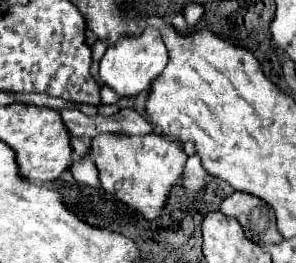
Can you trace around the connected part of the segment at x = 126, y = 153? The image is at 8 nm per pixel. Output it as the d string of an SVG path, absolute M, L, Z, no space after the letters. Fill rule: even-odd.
M99 134L91 140L91 158L99 170L103 190L115 194L121 202L139 210L147 220L155 220L165 206L165 198L181 178L187 154L177 140L167 140L163 134Z

